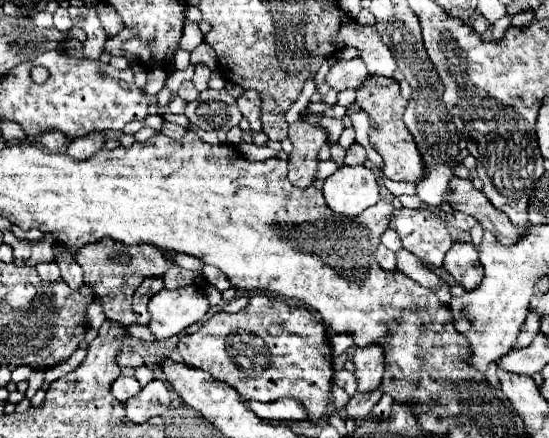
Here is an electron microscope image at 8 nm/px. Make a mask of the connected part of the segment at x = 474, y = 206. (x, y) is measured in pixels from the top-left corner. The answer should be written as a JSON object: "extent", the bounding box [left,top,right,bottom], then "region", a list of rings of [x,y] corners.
{"extent":[444,178,532,246],"region":[[[452,178],[446,198],[444,198],[454,210],[464,212],[468,216],[474,216],[484,230],[490,230],[498,242],[504,242],[504,246],[512,246],[522,238],[522,234],[528,234],[532,224],[526,224],[524,228],[514,226],[506,214],[498,212],[486,196],[472,186],[470,180],[464,178]]]}

